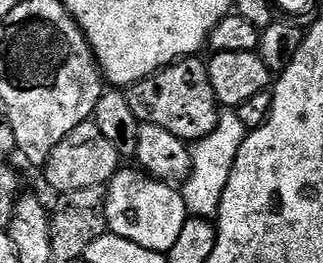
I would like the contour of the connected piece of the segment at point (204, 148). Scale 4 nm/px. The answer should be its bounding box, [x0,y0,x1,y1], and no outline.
[182,112,246,220]

